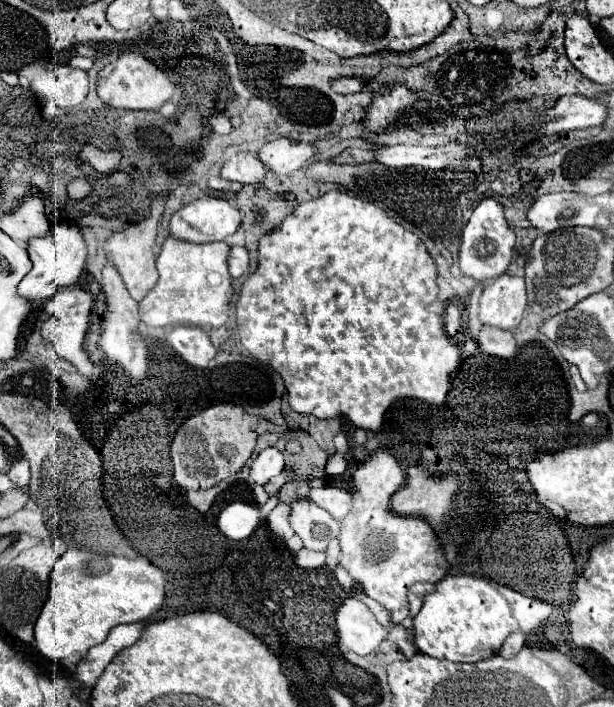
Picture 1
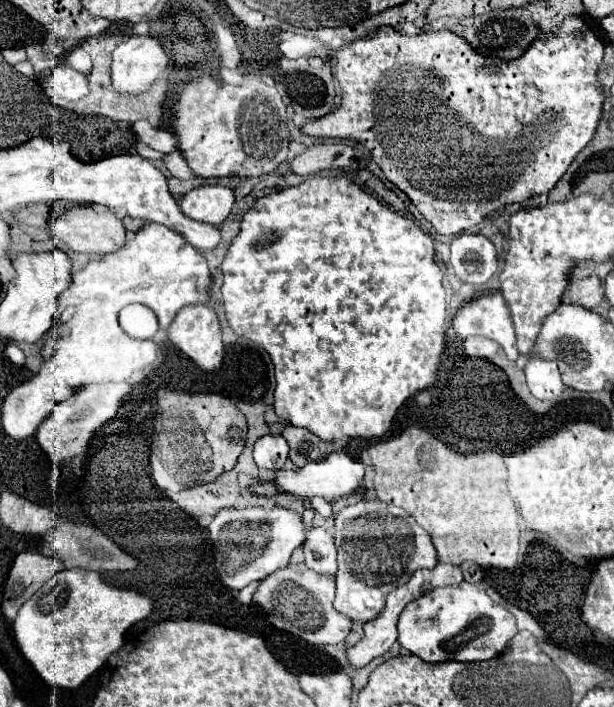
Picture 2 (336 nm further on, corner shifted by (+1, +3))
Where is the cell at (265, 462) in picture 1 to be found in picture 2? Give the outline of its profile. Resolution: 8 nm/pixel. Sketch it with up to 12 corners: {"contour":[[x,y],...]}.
{"contour":[[281,435],[257,439],[255,465],[285,469],[289,443]]}

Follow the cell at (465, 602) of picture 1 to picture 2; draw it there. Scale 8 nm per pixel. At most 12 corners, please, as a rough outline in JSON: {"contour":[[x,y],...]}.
{"contour":[[477,583],[437,587],[399,617],[423,661],[487,661],[515,617]]}

